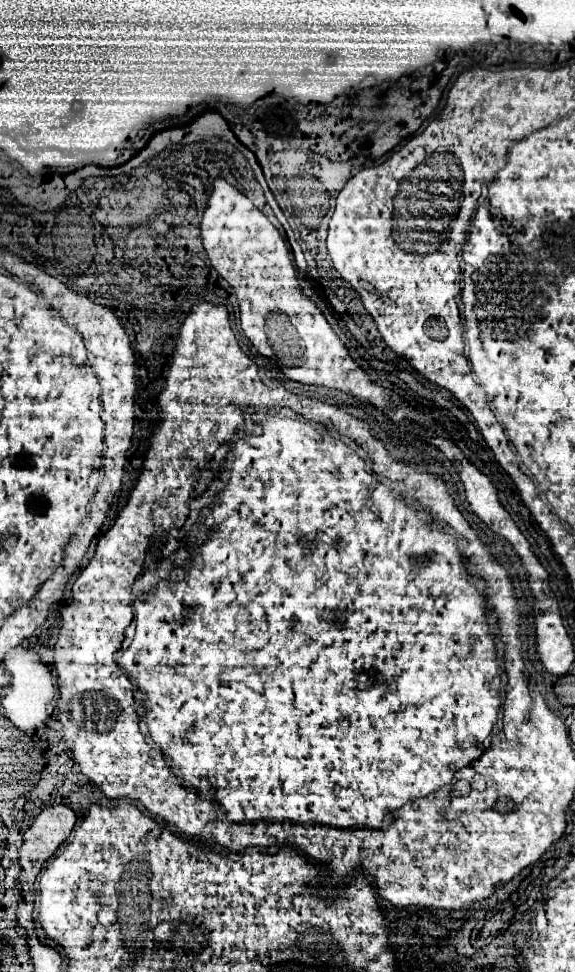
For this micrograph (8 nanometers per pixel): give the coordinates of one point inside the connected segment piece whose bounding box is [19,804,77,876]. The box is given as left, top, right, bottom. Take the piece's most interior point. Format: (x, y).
(52, 826)

